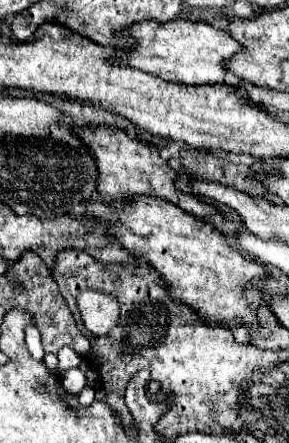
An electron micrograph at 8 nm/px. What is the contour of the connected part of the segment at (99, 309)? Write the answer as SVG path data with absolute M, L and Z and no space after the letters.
M84 290L77 297L77 305L82 321L84 321L84 327L94 337L106 337L120 319L118 301L108 293Z

